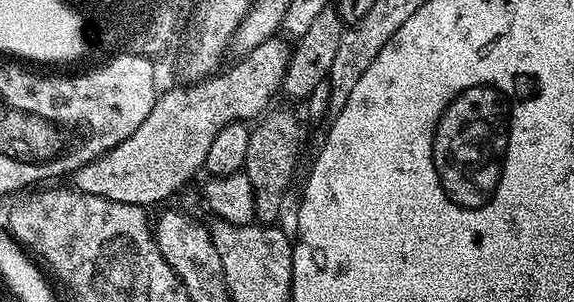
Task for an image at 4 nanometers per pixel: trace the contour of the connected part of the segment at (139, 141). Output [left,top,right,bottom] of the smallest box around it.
[71,36,290,209]

